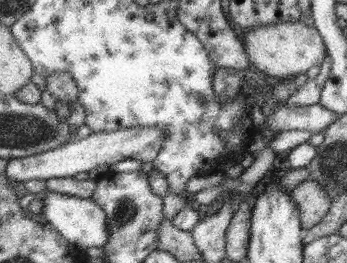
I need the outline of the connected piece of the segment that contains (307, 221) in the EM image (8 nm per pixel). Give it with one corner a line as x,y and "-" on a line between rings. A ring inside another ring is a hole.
311,179
297,184
289,194
299,210
301,229
313,227
329,209
330,201
324,189

